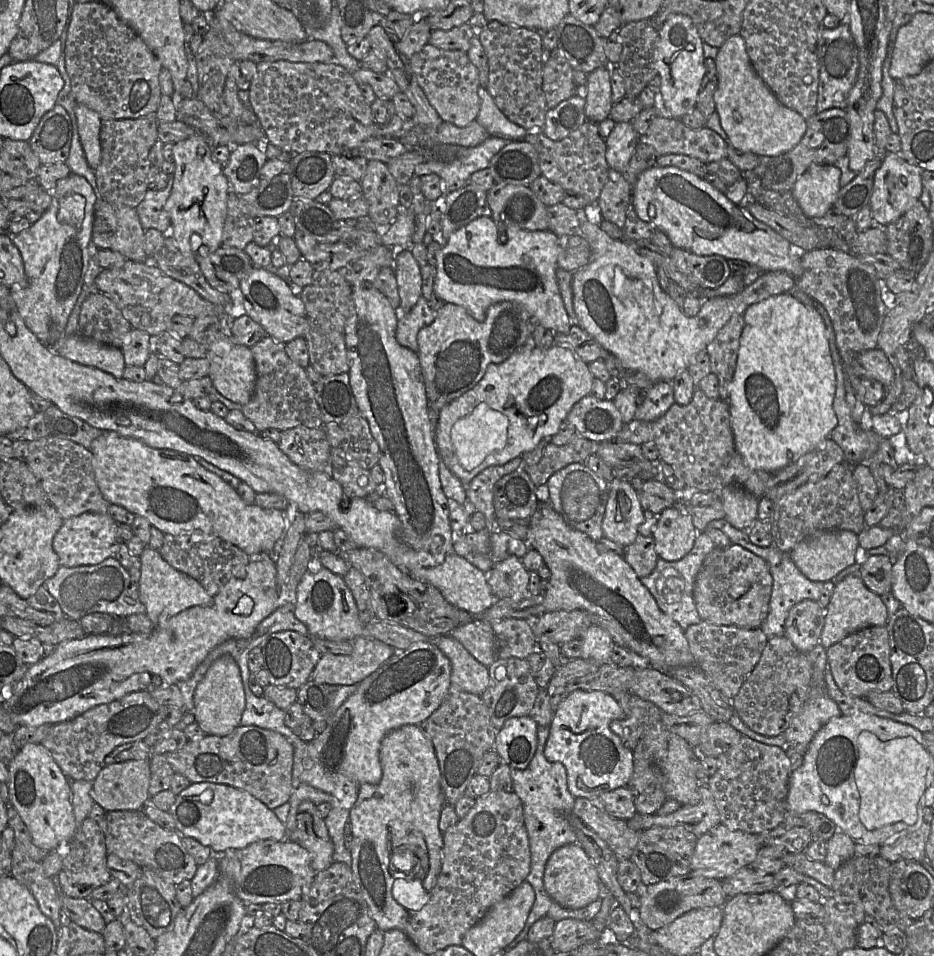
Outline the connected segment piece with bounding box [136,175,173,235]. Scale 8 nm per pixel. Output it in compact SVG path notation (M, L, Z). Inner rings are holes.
M168 175L167 186L163 190L148 189L136 210L144 230L154 228L168 235L171 227L166 203L173 187L173 175Z

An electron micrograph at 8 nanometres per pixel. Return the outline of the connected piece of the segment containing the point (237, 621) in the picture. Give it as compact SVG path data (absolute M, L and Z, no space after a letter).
M251 557L245 569L229 580L213 597L209 605L193 606L170 617L150 634L126 633L121 635L86 634L80 639L63 641L55 652L28 668L2 704L17 726L56 725L75 718L91 708L108 704L126 694L137 691L151 692L164 689L188 679L208 653L230 639L250 637L257 626L278 607L276 564L273 557Z

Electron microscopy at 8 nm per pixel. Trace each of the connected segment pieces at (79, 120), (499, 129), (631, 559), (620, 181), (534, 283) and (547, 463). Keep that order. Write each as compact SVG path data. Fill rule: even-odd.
M76 104L75 116L78 135L89 166L96 169L101 162L99 114L83 104Z
M479 87L477 93L481 105L476 120L486 129L490 137L500 137L508 141L517 141L526 138L529 132L525 128L511 122L500 111L486 88Z
M640 534L637 536L632 544L625 547L623 557L640 579L650 575L653 572L659 559L659 556L656 553L653 537L643 536Z
M614 175L603 187L597 200L603 219L621 229L625 225L628 208L631 204L632 186L622 175Z
M485 216L478 217L467 225L465 225L464 227L453 232L448 238L446 244L437 252L437 266L434 281L434 292L439 297L439 299L444 301L445 303L452 303L464 307L478 321L483 321L485 319L486 311L491 305L503 301L514 302L525 308L533 316L536 323L541 324L542 326L550 329L555 334L567 334L573 325L565 309L563 299L559 291L556 276L557 270L559 268L558 258L564 249L564 239L561 239L558 235L554 234L549 230L528 231L521 229L517 226L508 226L508 228L504 230L504 234L506 235L507 240L504 244L502 244L499 241L500 231L498 229L497 224L493 221L491 217Z
M578 434L563 446L549 441L539 462L533 466L526 465L524 471L537 487L545 487L547 480L555 472L572 463L585 463L595 454L598 444Z

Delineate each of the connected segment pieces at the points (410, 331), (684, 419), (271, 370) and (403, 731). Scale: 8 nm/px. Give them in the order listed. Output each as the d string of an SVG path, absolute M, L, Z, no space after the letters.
M422 296L407 313L398 313L396 340L398 343L415 353L418 353L418 332L430 325L436 317L429 301Z
M698 388L689 404L678 405L675 402L662 417L652 422L633 419L624 424L612 441L639 446L653 442L659 452L659 460L682 473L689 491L720 493L725 485L719 470L736 452L728 402L710 399Z
M267 335L250 349L255 361L256 385L253 396L241 411L253 422L257 432L269 428L284 431L298 426L323 428L324 422L316 401L314 386L305 369L288 357L285 344Z
M404 725L389 732L381 742L379 758L382 767L380 782L378 784L361 784L358 788L357 800L350 811L352 833L350 868L377 928L381 932L392 929L404 931L410 912L397 903L392 895L395 877L391 866L391 826L405 828L408 835L423 837L428 850L429 870L423 878L422 884L430 892L436 885L442 866L443 833L439 829L439 818L446 801L441 790L440 769L433 744L419 725Z

